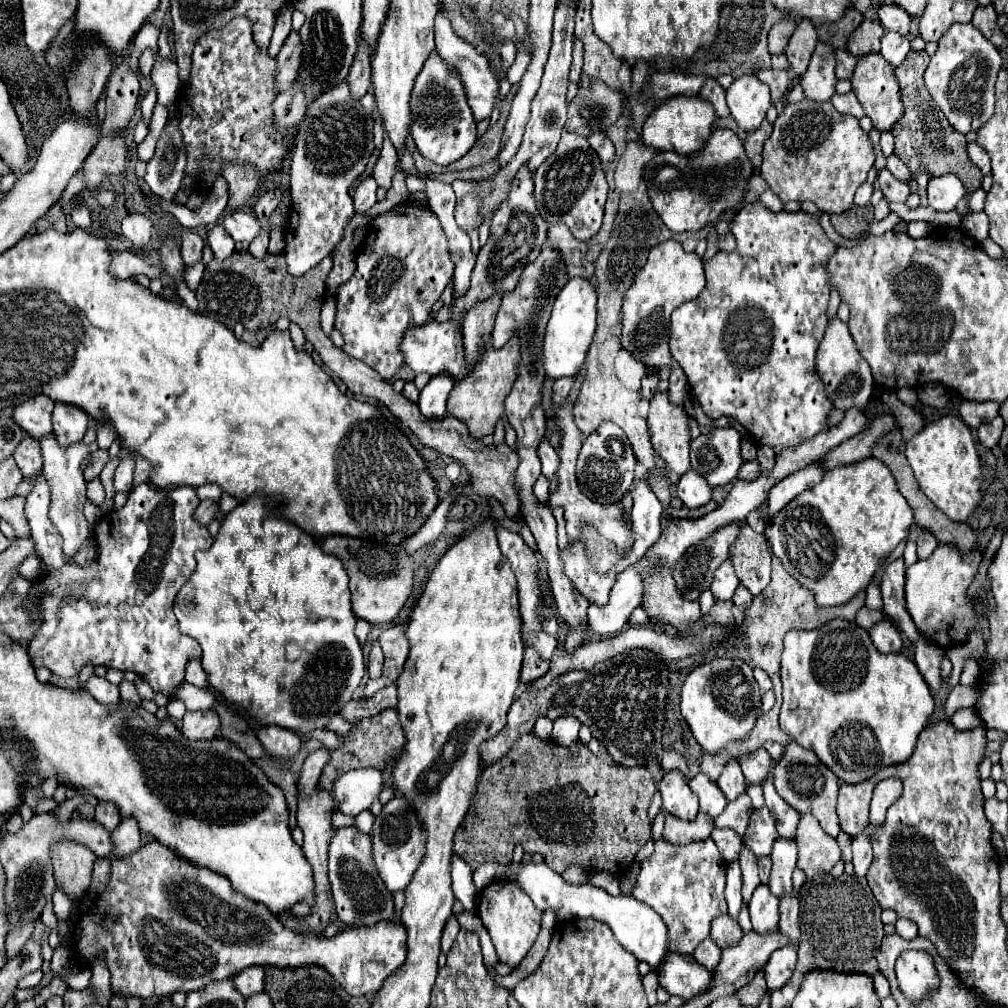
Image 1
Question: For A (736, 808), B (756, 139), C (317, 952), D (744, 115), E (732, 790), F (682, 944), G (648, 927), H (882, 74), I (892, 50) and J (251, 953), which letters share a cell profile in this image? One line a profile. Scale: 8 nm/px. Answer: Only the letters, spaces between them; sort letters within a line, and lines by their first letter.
A
B
C J
D
E
F
G
H
I

